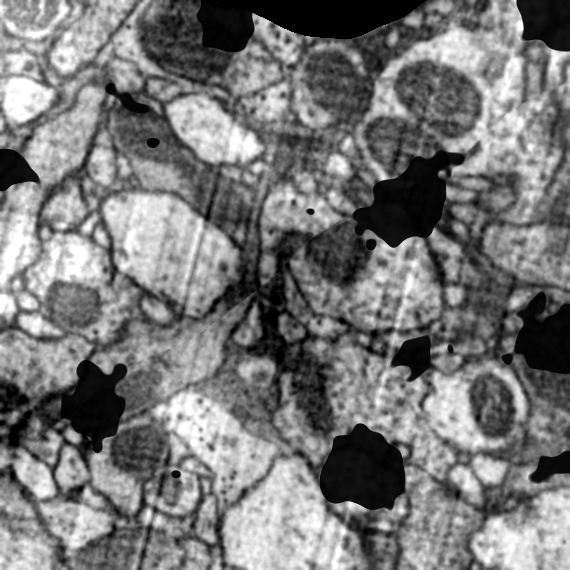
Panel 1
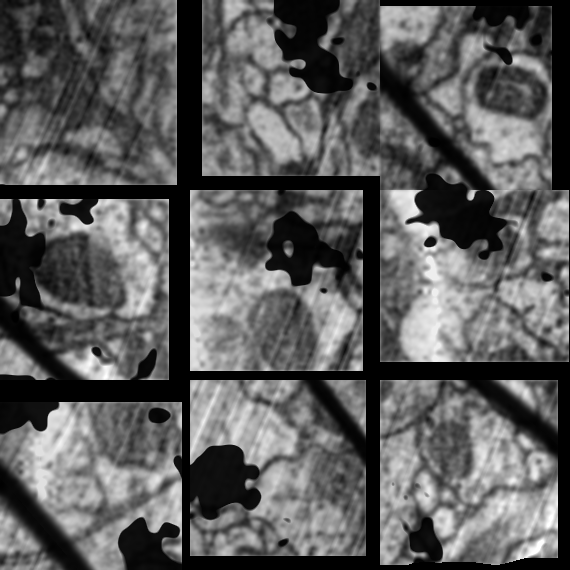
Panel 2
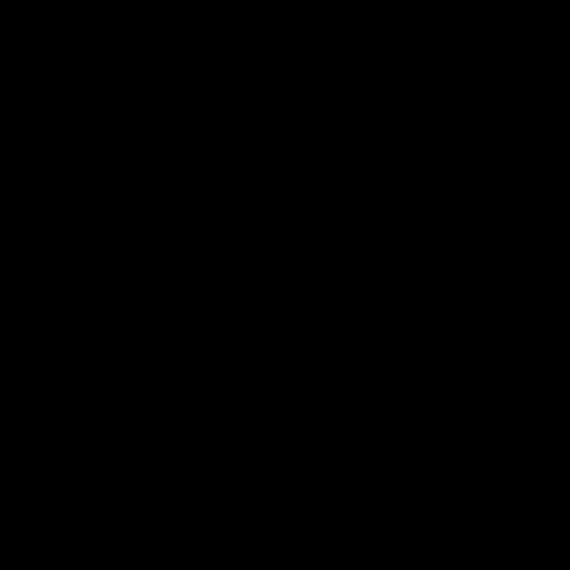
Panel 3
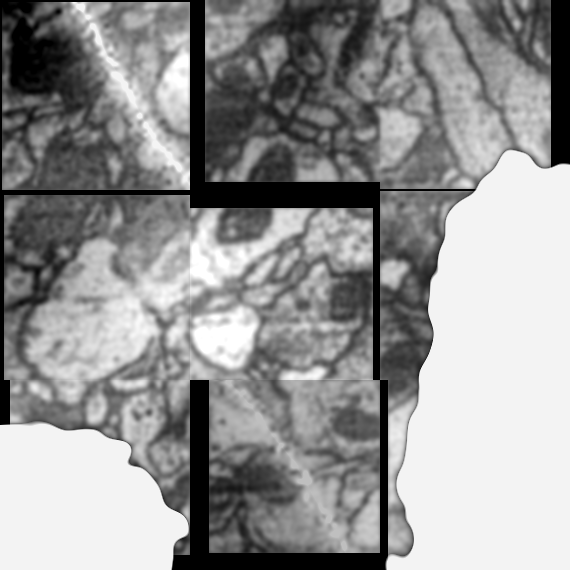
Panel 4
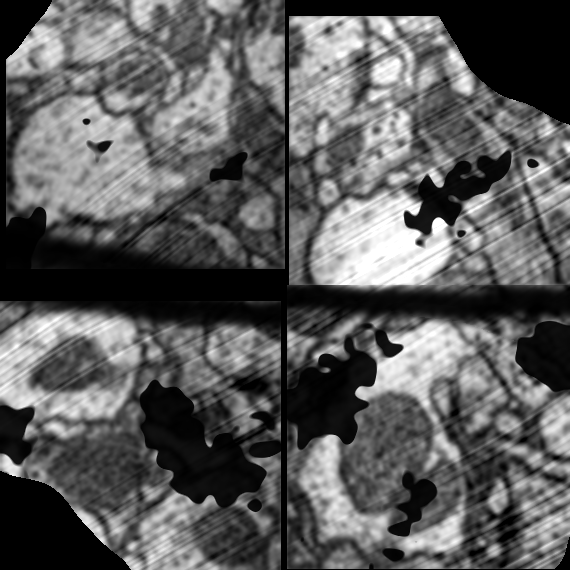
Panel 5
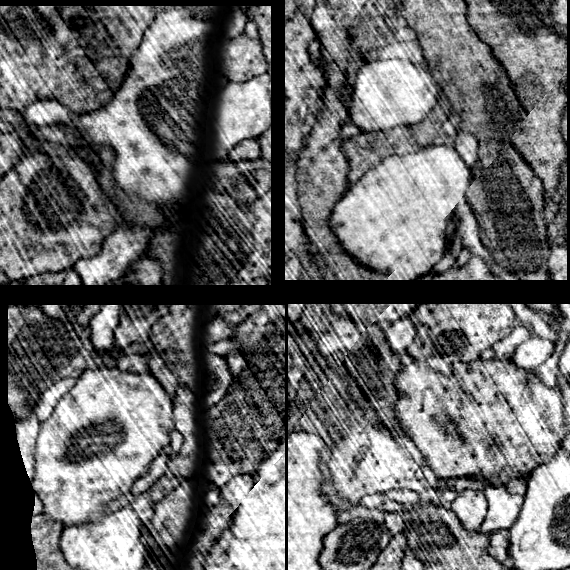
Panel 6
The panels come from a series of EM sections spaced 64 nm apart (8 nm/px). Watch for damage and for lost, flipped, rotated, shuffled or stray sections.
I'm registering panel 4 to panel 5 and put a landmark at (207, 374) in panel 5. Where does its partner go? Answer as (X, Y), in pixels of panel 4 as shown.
(339, 85)

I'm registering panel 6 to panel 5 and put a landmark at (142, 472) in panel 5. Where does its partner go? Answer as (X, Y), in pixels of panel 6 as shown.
(64, 318)

